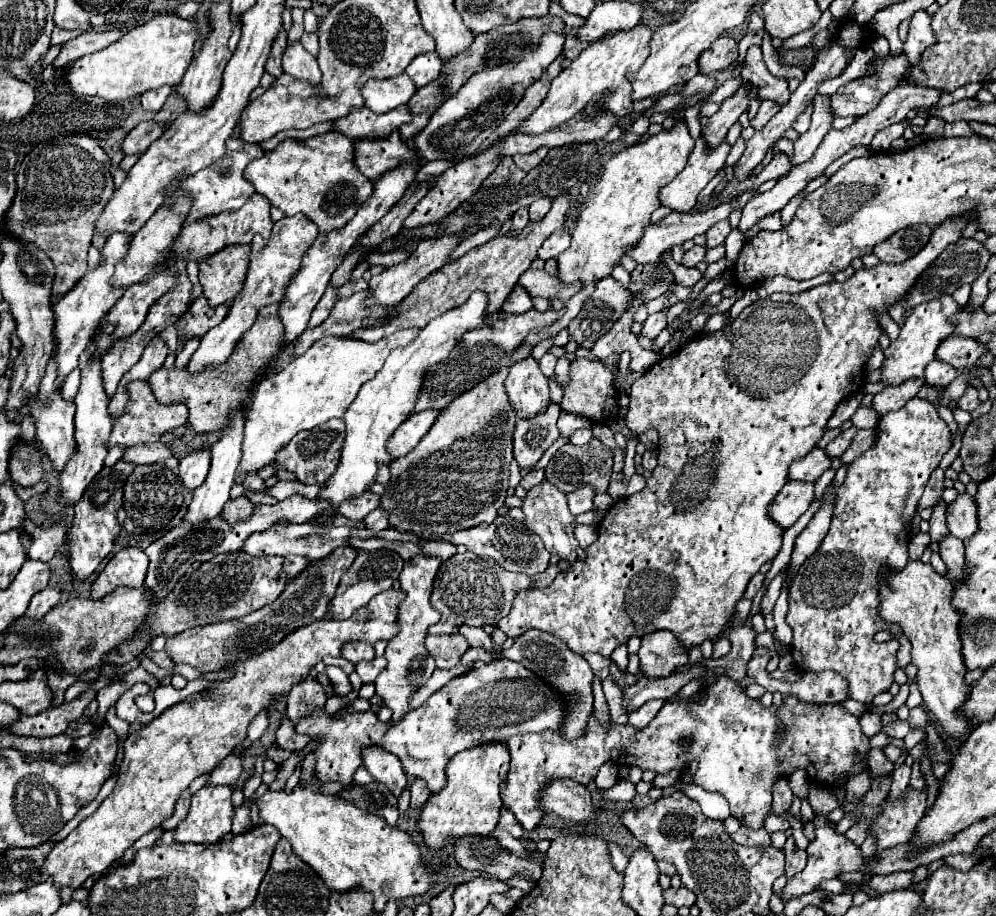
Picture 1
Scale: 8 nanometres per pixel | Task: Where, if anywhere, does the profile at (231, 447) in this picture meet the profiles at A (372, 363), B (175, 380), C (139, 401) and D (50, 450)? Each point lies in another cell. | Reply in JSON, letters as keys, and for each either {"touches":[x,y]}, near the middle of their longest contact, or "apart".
{"A":{"touches":[241,446]},"B":{"touches":[229,418]},"C":"apart","D":"apart"}

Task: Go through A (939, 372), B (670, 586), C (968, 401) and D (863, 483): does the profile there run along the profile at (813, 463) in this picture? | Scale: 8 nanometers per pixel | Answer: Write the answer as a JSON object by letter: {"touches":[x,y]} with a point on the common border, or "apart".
{"A":"apart","B":{"touches":[798,459]},"C":"apart","D":"apart"}

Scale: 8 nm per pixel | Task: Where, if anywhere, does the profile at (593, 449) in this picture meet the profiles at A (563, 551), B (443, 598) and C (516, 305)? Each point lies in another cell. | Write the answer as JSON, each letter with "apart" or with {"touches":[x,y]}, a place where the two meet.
{"A":{"touches":[555,486]},"B":"apart","C":"apart"}

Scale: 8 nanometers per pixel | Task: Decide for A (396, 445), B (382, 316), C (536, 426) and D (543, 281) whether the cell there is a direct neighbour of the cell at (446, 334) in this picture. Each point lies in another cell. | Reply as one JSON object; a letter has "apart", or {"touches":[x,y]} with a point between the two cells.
{"A":{"touches":[393,434]},"B":"apart","C":"apart","D":"apart"}

